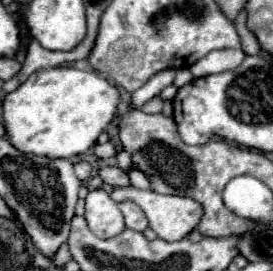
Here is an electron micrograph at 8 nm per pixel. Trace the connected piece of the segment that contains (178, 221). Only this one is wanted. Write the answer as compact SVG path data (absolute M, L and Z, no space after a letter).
M127 185L127 187L119 187L119 189L113 189L111 193L111 199L121 203L121 201L133 201L137 203L143 213L147 215L149 219L149 227L157 233L157 237L165 239L165 241L179 241L183 237L187 237L199 223L201 219L201 205L189 197L179 197L179 195L161 195L161 193L155 193L155 191L143 191L143 189L135 189L133 185Z

